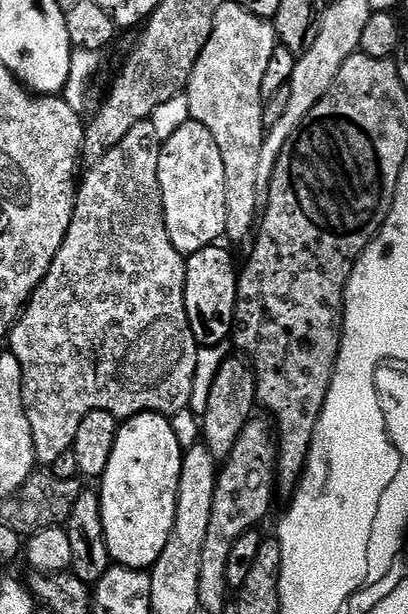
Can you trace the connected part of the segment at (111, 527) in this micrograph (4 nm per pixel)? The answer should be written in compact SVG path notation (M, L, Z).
M145 411L141 415L133 416L132 419L124 420L118 426L105 474L99 480L105 545L109 550L109 558L114 564L122 563L125 566L122 568L125 569L133 569L129 567L149 569L159 561L163 549L167 549L167 541L173 532L177 516L177 490L181 476L182 454L183 448L179 437L175 437L175 429L170 416Z

